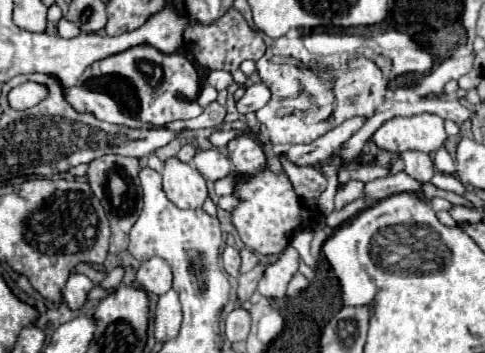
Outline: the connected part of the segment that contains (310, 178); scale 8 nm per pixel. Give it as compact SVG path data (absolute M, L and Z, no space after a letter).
M279 154L277 158L279 158L283 170L289 174L291 184L295 186L295 192L299 196L315 198L315 200L321 196L321 192L327 186L327 180L323 178L323 174L319 174L317 168L313 168L313 166L297 166L291 160L287 160L285 154Z

